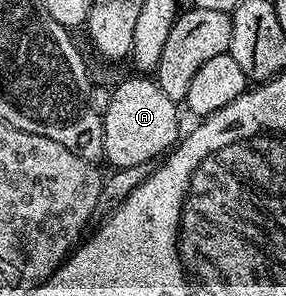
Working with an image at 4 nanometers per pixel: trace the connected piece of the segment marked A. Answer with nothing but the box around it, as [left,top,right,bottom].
[103,75,180,169]

